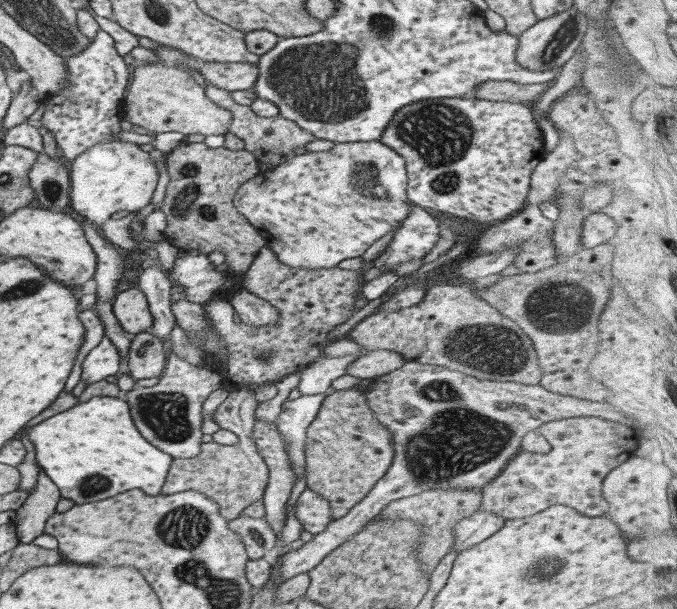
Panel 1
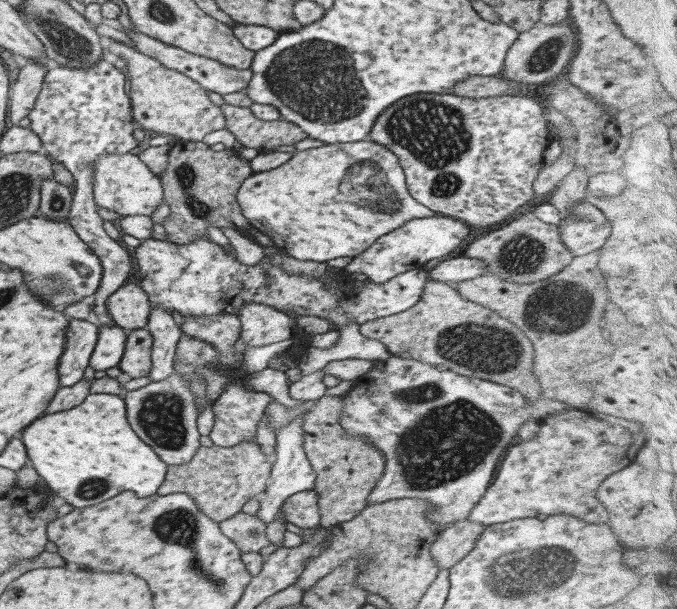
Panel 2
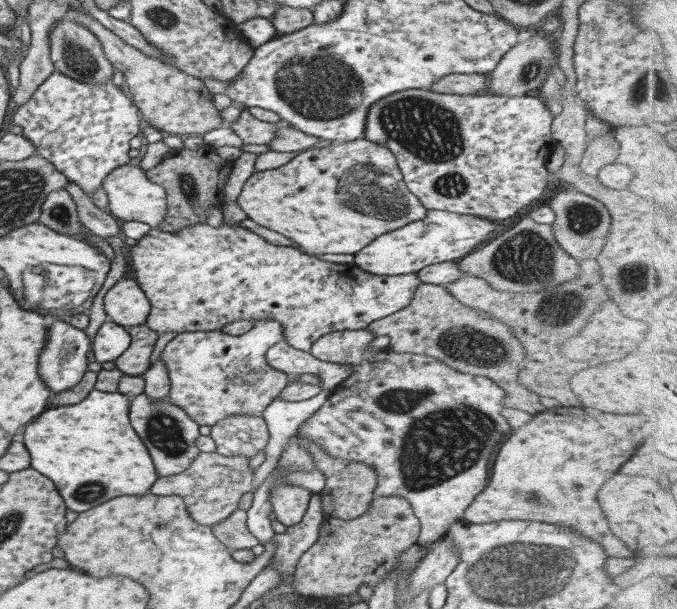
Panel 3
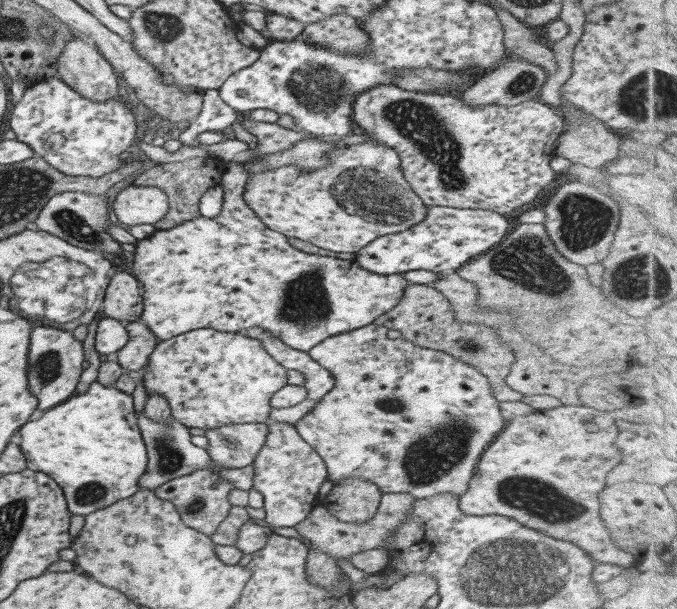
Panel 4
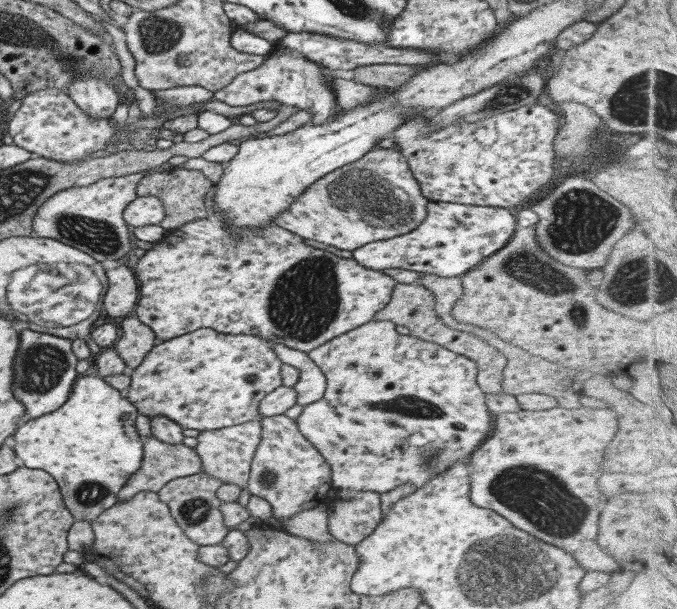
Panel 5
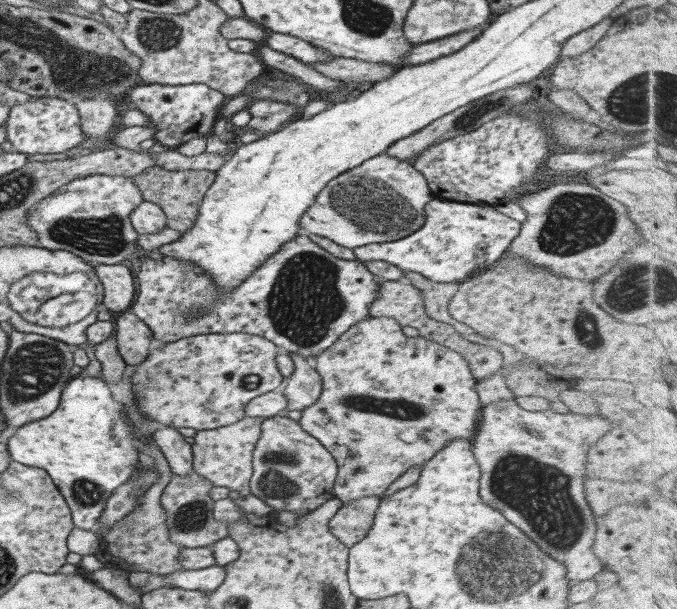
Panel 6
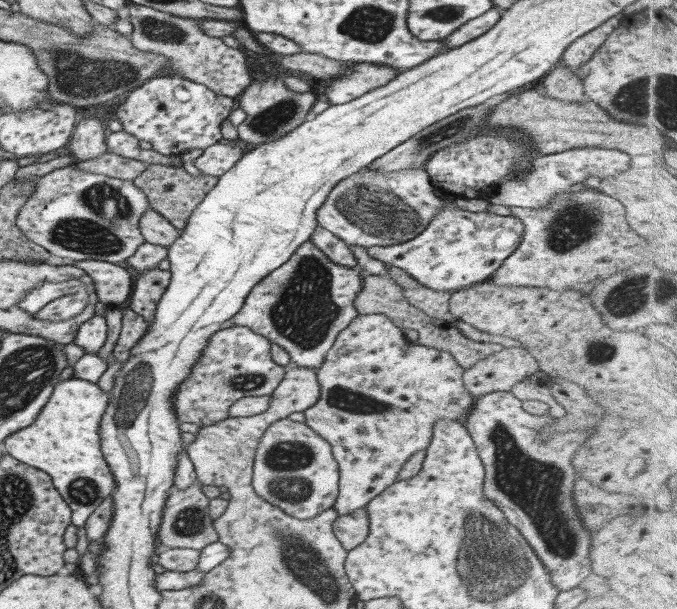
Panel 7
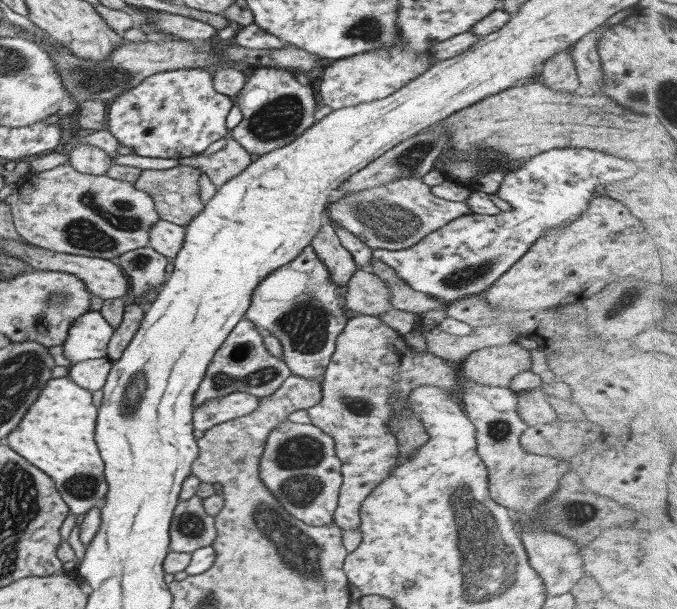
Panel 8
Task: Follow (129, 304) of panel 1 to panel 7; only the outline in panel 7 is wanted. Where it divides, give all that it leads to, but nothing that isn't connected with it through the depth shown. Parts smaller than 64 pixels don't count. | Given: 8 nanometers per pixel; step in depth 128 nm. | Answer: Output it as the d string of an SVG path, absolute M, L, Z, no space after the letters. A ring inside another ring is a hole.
M52 256L50 261L54 265L73 265L83 269L92 280L98 301L108 307L118 307L129 298L131 276L117 264L91 259L70 260L59 256Z

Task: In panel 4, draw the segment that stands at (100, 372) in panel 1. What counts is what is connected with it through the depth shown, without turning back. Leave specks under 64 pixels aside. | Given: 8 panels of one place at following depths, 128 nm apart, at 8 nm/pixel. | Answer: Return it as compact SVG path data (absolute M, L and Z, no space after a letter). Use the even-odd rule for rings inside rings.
M105 316L98 319L94 334L94 350L97 354L112 358L127 340L127 331L119 321Z

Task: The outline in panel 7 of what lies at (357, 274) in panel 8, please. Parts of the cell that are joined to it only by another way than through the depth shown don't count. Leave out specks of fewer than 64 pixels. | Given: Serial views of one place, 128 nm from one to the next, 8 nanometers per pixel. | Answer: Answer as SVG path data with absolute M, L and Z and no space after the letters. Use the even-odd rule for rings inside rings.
M363 272L361 290L353 298L353 306L357 309L357 314L359 315L385 315L397 328L411 328L411 330L415 330L419 335L416 340L418 345L437 348L442 352L447 352L455 359L455 363L459 364L464 370L467 368L471 369L479 360L499 353L502 350L499 344L491 344L491 350L489 350L488 344L477 343L462 336L453 327L453 324L441 322L440 319L433 319L419 309L412 307L411 304L405 301L401 287L386 275L371 275Z

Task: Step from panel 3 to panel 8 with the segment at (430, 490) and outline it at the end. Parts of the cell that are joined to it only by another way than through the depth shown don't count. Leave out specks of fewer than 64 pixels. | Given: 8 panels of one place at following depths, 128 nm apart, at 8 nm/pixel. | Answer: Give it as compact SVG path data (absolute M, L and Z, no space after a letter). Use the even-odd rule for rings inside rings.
M355 314L353 317L349 317L347 319L347 322L345 323L345 326L341 329L341 332L337 336L337 339L334 342L334 350L331 354L331 357L329 359L329 363L327 364L327 367L325 368L325 371L323 372L323 375L321 377L320 381L320 388L321 388L321 397L320 402L318 404L315 404L312 408L309 408L307 410L307 415L309 417L309 422L313 424L313 426L316 426L321 430L321 432L324 432L325 434L328 434L335 444L335 456L340 460L341 464L339 465L339 471L341 474L342 483L340 484L339 490L338 490L338 500L337 500L337 508L335 508L335 511L333 511L333 523L337 525L340 529L353 529L353 527L359 526L360 518L358 516L358 510L359 506L361 506L361 502L369 496L369 492L377 486L377 484L381 483L387 476L391 475L391 472L396 468L397 466L397 459L398 459L398 446L397 446L397 437L393 435L393 431L387 427L387 422L391 422L393 418L395 418L394 414L394 408L390 406L390 403L392 402L392 399L394 399L401 407L405 408L407 412L410 411L410 406L408 406L408 395L413 388L417 388L417 386L435 386L435 388L439 388L439 390L443 390L445 394L447 394L447 397L452 397L453 401L457 401L457 404L461 404L460 399L460 390L458 388L458 366L455 363L451 363L450 361L446 361L445 359L438 358L437 356L434 356L432 353L428 352L422 352L422 354L414 354L410 347L406 344L404 341L403 336L399 335L395 329L392 329L389 327L389 325L386 325L383 323L381 319L379 319L379 316L369 316L369 315L359 315Z

